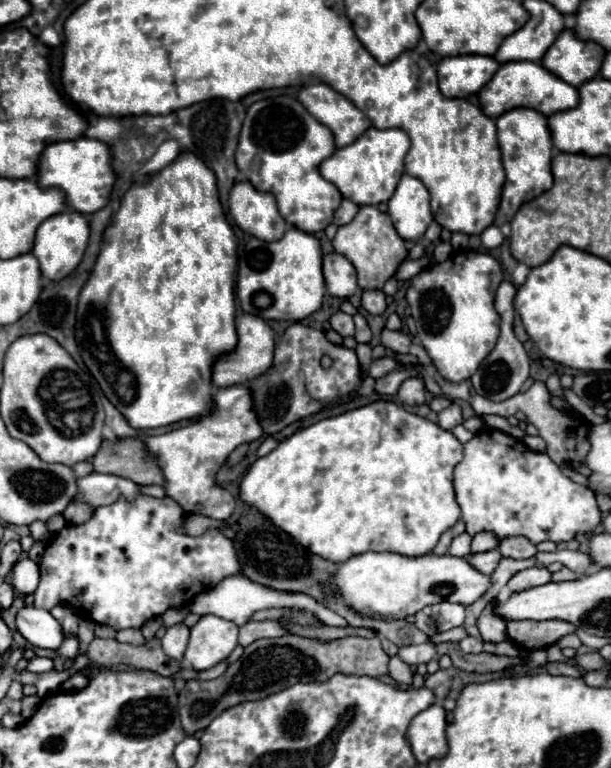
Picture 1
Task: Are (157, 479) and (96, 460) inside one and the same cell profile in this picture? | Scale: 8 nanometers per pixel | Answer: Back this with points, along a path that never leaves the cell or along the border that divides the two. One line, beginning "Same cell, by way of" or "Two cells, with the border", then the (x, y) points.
Same cell, by way of (128, 461)

